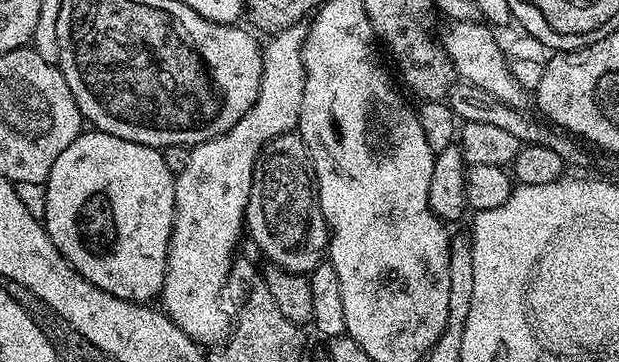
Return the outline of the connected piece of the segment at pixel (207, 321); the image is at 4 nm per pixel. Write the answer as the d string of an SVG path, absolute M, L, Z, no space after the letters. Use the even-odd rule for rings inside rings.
M299 23L284 31L273 34L270 42L265 42L262 51L262 89L258 93L256 103L224 135L216 135L204 143L190 149L188 167L180 171L174 178L174 226L170 236L170 250L166 260L166 278L160 294L161 308L167 317L184 331L199 346L217 346L227 336L228 317L222 310L218 300L222 297L222 288L230 277L230 267L234 264L238 240L244 237L246 224L246 208L254 182L254 168L258 162L260 151L267 141L276 139L285 133L297 130L300 119L300 107L304 103L304 83L306 68L302 62L302 43L306 39L307 26Z

